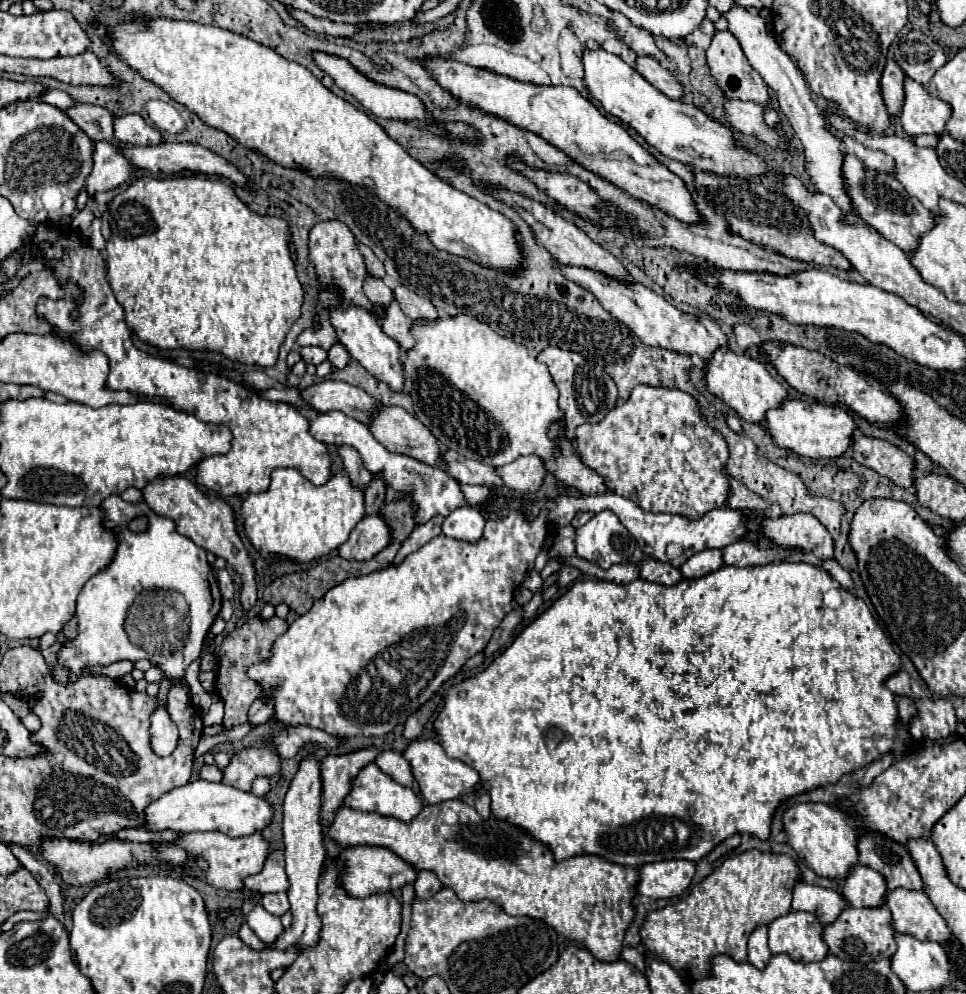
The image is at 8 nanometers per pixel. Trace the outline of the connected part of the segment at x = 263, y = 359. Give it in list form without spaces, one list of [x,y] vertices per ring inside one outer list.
[[[179,176],[179,178],[139,178],[133,182],[125,192],[117,194],[107,210],[101,216],[103,222],[103,236],[107,242],[107,280],[115,292],[117,302],[125,308],[127,326],[137,334],[139,340],[157,346],[157,348],[187,348],[187,350],[211,350],[227,356],[233,362],[241,364],[257,364],[261,368],[271,368],[277,362],[279,346],[285,340],[291,324],[301,314],[303,304],[303,288],[295,274],[295,264],[289,252],[289,228],[287,222],[275,216],[259,216],[251,212],[235,194],[233,186],[213,178],[199,178],[199,176]]]

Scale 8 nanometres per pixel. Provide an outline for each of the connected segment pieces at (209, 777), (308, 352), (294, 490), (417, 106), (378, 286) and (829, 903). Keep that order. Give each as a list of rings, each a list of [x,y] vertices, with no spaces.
[[[203,764],[201,768],[199,768],[199,778],[201,780],[207,780],[207,782],[221,782],[221,768],[217,768],[215,764],[213,766],[207,766],[207,764]]]
[[[307,346],[307,348],[299,348],[299,354],[301,358],[307,362],[307,364],[315,364],[319,366],[323,360],[327,360],[327,352],[319,346]]]
[[[275,468],[269,490],[249,494],[241,506],[245,532],[263,556],[287,556],[309,562],[339,548],[357,522],[365,516],[365,494],[357,488],[345,470],[329,476],[327,484],[315,486],[295,468]]]
[[[313,52],[311,56],[313,56],[313,62],[325,74],[329,74],[343,92],[347,92],[353,98],[357,98],[375,116],[379,116],[379,118],[391,118],[391,120],[407,120],[407,122],[417,122],[417,124],[433,124],[433,116],[425,110],[423,100],[419,100],[415,94],[409,94],[409,92],[403,92],[403,90],[397,90],[397,88],[389,88],[389,86],[383,86],[383,84],[367,78],[349,60],[345,60],[341,56],[325,54],[325,52]]]
[[[367,274],[365,282],[363,282],[363,292],[373,302],[373,314],[375,314],[377,306],[381,306],[381,308],[387,310],[389,304],[391,304],[391,300],[393,300],[393,292],[387,286],[387,282],[383,278],[373,278],[371,274]]]
[[[797,882],[793,888],[793,904],[791,910],[797,912],[811,912],[817,916],[821,924],[831,924],[841,910],[845,908],[845,900],[837,890],[811,886],[805,882]]]

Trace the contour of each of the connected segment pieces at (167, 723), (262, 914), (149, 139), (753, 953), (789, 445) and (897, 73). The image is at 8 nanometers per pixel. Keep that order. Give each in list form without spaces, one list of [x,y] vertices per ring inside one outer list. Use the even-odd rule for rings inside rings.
[[[161,706],[153,716],[151,716],[151,748],[159,756],[169,756],[175,746],[177,746],[177,728],[167,716],[165,708]]]
[[[255,904],[255,908],[247,914],[247,924],[249,928],[267,944],[275,942],[277,936],[283,932],[283,926],[281,926],[281,920],[273,914],[269,914],[261,904]]]
[[[139,114],[115,118],[115,140],[133,146],[155,146],[163,142],[161,132],[149,126]]]
[[[757,926],[751,936],[749,936],[749,944],[747,944],[747,960],[763,970],[767,966],[771,958],[771,950],[767,946],[767,926]]]
[[[783,400],[779,408],[767,410],[767,432],[773,438],[773,444],[779,448],[793,450],[805,458],[837,458],[845,450],[851,448],[851,434],[855,430],[855,422],[851,416],[839,406],[827,406],[821,402],[805,402],[805,400]]]
[[[887,60],[879,86],[883,92],[883,102],[887,104],[887,112],[891,116],[899,116],[903,106],[903,78],[905,74],[899,64],[895,60]]]

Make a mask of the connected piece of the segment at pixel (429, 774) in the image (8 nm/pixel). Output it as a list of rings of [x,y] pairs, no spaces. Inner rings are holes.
[[[411,740],[407,744],[407,748],[403,750],[403,756],[411,764],[411,772],[413,772],[415,780],[419,782],[423,800],[427,804],[437,804],[437,802],[445,802],[445,800],[465,798],[465,796],[473,794],[477,784],[479,784],[479,774],[471,766],[463,764],[461,760],[449,758],[435,740],[421,740],[421,742],[419,740]]]

